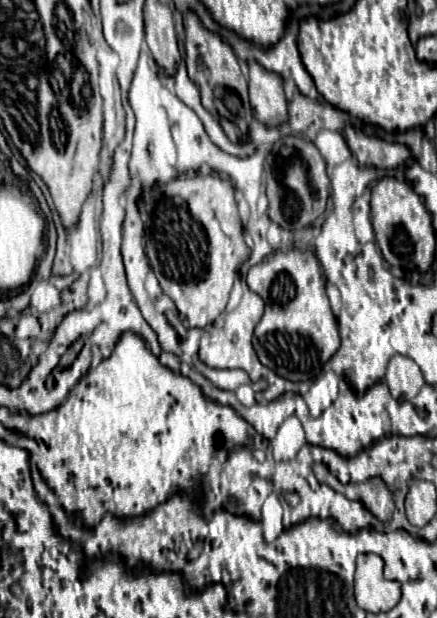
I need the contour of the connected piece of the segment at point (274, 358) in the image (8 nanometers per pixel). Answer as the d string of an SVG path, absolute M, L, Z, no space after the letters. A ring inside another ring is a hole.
M290 248L286 254L276 252L258 266L250 268L248 272L248 286L252 292L260 294L266 302L266 310L262 320L258 322L254 330L254 350L264 366L274 370L278 376L300 382L300 380L314 380L320 372L322 366L334 356L334 352L340 346L340 336L338 336L338 324L336 318L330 310L326 288L324 288L324 278L322 278L322 268L316 256L310 250L296 250Z

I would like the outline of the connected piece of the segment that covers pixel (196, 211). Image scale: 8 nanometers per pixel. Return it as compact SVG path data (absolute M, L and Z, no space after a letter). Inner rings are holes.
M218 174L196 178L178 176L164 188L150 190L140 200L140 212L146 214L146 254L164 294L174 300L180 316L188 322L190 328L204 328L214 324L226 308L240 264L250 256L242 236L234 186L230 180L222 180Z

